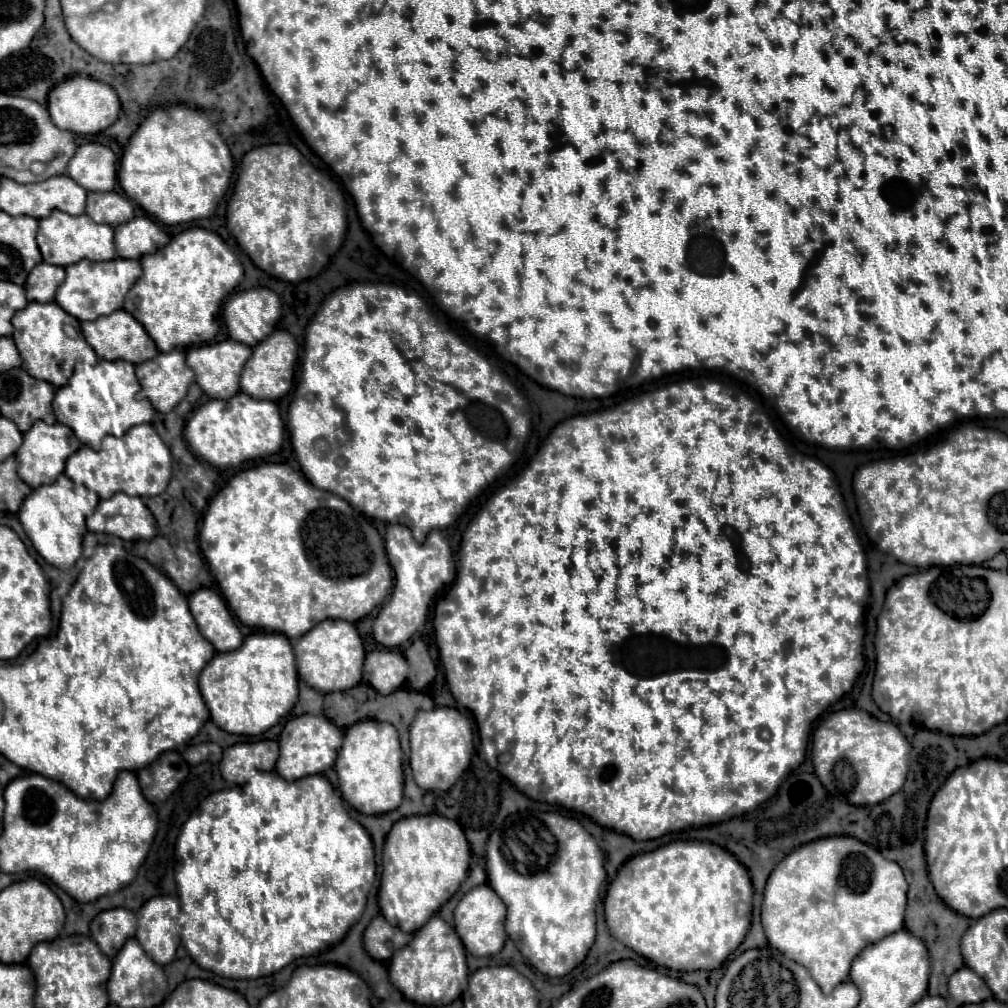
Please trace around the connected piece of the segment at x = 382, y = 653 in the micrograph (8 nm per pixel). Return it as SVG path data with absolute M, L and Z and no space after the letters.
M374 650L364 662L364 680L380 694L390 694L404 686L408 674L406 658L396 650Z

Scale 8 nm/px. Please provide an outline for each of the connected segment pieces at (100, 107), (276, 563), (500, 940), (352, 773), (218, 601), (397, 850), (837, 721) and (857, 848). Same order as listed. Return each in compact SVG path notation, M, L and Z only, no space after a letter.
M72 76L66 78L64 82L56 84L50 94L48 94L48 112L52 116L52 122L68 132L74 134L94 134L94 132L102 132L104 128L108 128L110 124L114 124L114 120L120 114L120 100L116 90L106 84L106 82L98 82L90 76Z
M262 462L256 466L250 466L246 470L240 470L226 486L224 490L220 490L208 504L204 522L202 522L202 530L200 530L200 550L210 566L210 572L214 574L228 606L232 608L232 612L238 616L238 620L246 626L254 626L254 628L264 628L264 630L272 630L278 634L286 634L290 640L300 638L302 634L306 634L312 626L316 626L318 622L326 620L326 618L340 618L346 622L358 622L360 618L364 618L366 614L370 614L378 604L384 602L384 598L388 596L390 588L392 588L392 570L386 558L386 550L384 550L384 540L378 534L378 530L370 524L370 520L362 514L356 512L344 498L338 498L330 492L318 490L316 486L312 486L302 472L296 472L294 468L290 468L288 464L274 464L274 462Z
M482 884L482 886L472 888L458 902L458 906L454 910L454 928L456 928L462 944L466 946L466 950L470 954L474 954L474 956L492 956L492 954L500 952L504 942L506 942L504 918L506 918L504 902L498 898L498 894L494 894L494 890L490 890L488 884Z
M360 720L346 728L344 744L338 752L334 769L342 798L362 814L384 814L400 806L404 774L402 748L392 724L380 720Z
M200 588L188 596L190 612L198 624L200 634L212 642L212 646L222 650L236 650L242 644L242 634L234 624L230 610L224 600L210 588Z
M440 814L400 818L386 836L378 904L384 918L406 932L416 932L450 900L468 874L470 846L462 828Z
M860 708L830 714L814 732L812 764L824 788L850 804L872 806L898 792L908 774L910 742L890 722L880 722Z
M828 836L802 844L790 852L770 874L764 888L762 902L762 926L768 936L768 944L794 962L806 966L810 976L818 982L824 994L830 994L838 982L848 980L848 970L854 956L872 942L878 942L886 934L898 932L904 926L906 908L906 878L896 862L886 860L872 846L852 836Z

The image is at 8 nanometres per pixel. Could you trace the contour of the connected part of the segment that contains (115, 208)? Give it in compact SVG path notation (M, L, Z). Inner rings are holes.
M88 192L86 214L94 222L118 226L134 218L134 206L126 196L116 192Z

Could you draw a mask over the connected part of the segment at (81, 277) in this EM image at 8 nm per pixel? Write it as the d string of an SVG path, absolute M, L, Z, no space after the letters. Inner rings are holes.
M114 258L108 262L80 260L76 264L66 266L66 278L58 286L54 302L58 302L68 314L74 314L74 318L78 320L94 320L112 314L114 310L120 310L126 292L138 280L140 274L142 274L140 262L130 258Z

